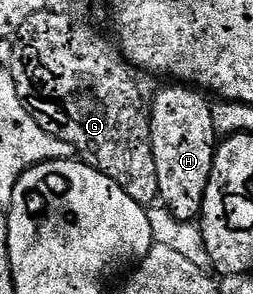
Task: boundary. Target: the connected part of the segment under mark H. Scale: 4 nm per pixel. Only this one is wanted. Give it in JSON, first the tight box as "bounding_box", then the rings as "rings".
{"bounding_box":[148,85,219,223],"rings":[[[165,85],[148,108],[151,153],[155,153],[155,177],[159,181],[157,193],[160,202],[165,202],[166,209],[181,223],[200,216],[207,193],[213,153],[219,142],[211,125],[212,112],[210,100],[188,85]]]}

